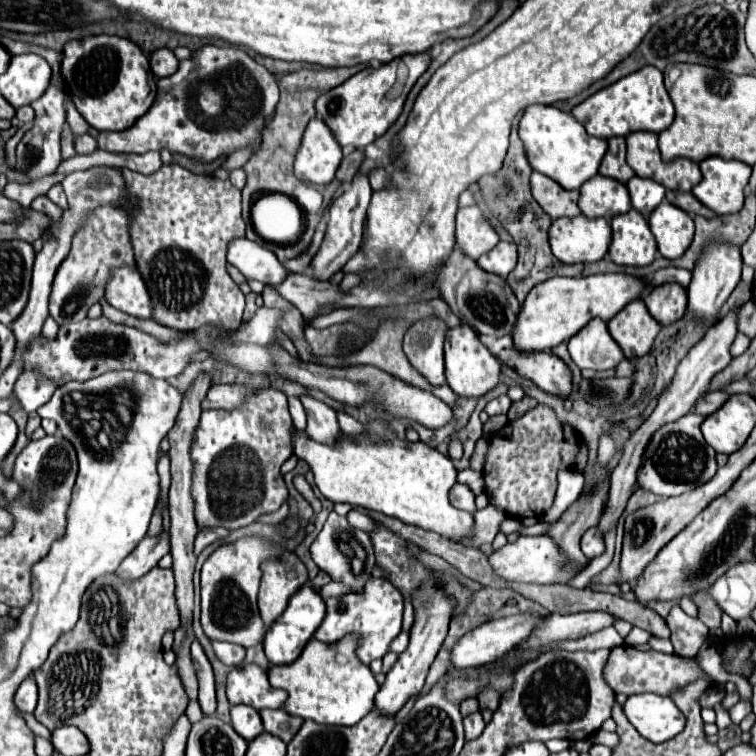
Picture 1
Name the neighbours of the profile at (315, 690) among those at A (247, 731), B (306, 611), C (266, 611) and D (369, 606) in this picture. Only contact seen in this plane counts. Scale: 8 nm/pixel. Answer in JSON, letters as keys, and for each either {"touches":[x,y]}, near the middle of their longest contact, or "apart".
{"A":"apart","B":{"touches":[295,659]},"C":"apart","D":{"touches":[322,641]}}

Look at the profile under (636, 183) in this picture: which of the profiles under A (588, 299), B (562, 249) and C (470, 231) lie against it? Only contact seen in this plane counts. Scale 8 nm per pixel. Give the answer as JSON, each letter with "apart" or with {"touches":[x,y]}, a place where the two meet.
{"A":"apart","B":"apart","C":"apart"}

